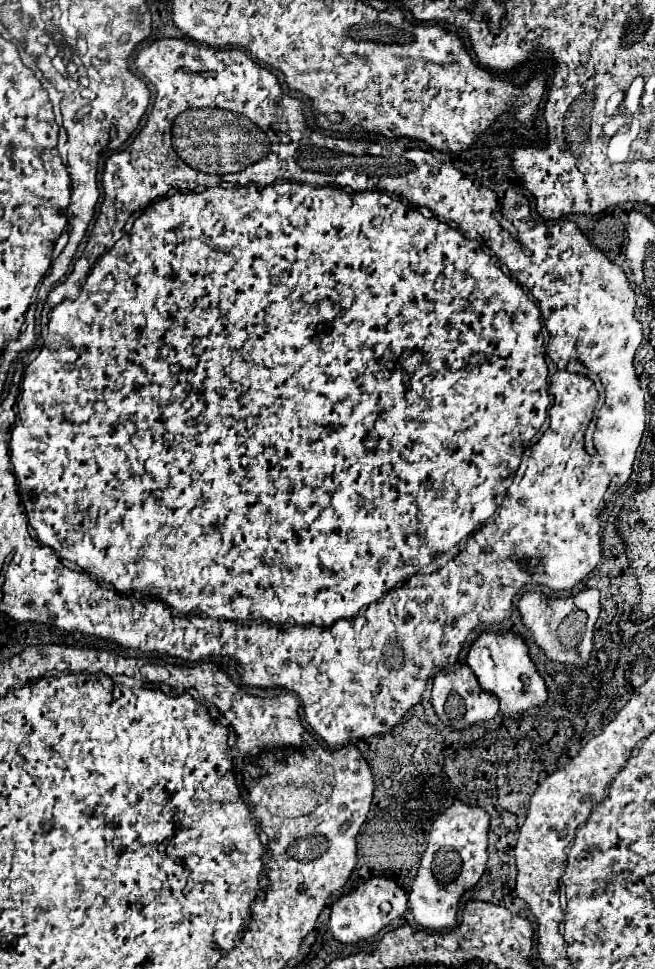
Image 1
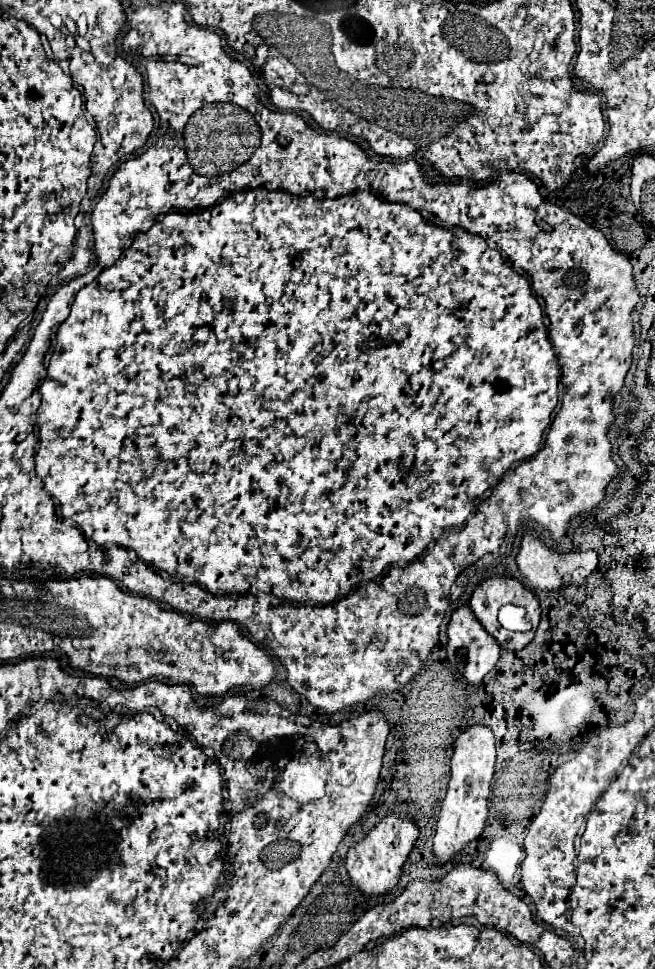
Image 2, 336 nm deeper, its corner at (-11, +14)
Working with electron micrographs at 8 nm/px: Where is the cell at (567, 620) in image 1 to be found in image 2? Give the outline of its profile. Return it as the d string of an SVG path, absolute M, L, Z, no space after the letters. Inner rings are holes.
M526 531L516 561L518 561L520 573L528 579L530 587L532 589L542 589L542 591L560 589L564 583L582 585L588 579L588 575L598 567L598 555L594 551L572 551L572 553L560 555L560 553L550 551L540 539L534 537L532 531Z

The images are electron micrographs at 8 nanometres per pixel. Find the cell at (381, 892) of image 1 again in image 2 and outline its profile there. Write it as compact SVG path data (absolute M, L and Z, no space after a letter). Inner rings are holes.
M396 815L384 817L358 845L354 845L348 851L346 869L348 869L352 885L356 885L358 891L364 893L366 897L390 893L402 877L402 867L416 839L418 839L418 829L408 817L396 817Z

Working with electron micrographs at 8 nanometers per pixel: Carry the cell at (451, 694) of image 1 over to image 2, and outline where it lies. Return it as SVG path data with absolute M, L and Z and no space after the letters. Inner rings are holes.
M468 605L456 609L450 617L450 623L448 623L448 645L446 645L446 655L448 655L448 661L452 665L458 665L458 673L466 679L468 685L480 685L482 679L494 669L494 665L498 663L500 659L500 647L498 643L494 641L494 637L490 637L482 625L478 623L478 619L474 617L472 609Z

